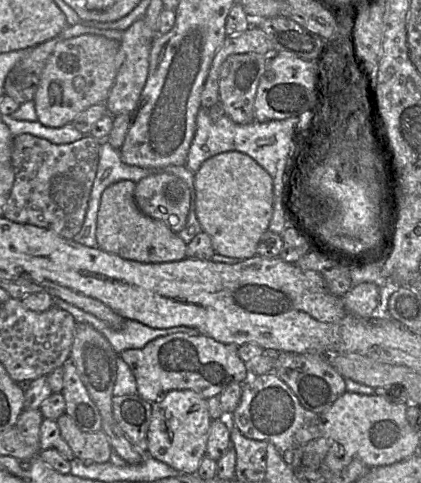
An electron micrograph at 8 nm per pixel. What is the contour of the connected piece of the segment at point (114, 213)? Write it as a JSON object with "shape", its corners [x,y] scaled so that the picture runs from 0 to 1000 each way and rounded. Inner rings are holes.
{"shape":[[[287,373],[259,383],[242,400],[228,460],[230,511],[245,520],[276,526],[295,536],[335,545],[392,545],[428,540],[442,530],[444,505],[397,470],[385,458],[363,453],[328,431],[321,410],[323,379],[309,373]]]}

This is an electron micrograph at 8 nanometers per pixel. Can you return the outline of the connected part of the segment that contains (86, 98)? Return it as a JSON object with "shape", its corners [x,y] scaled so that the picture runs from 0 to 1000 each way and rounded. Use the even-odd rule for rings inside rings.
{"shape":[[[223,70],[143,83],[107,128],[78,203],[90,251],[107,263],[140,265],[214,219],[249,213],[290,128],[285,85]],[[183,159],[202,166],[197,180],[176,176]]]}

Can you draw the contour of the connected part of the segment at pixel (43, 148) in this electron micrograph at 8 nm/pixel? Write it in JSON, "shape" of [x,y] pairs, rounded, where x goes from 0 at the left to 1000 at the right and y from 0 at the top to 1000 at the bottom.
{"shape":[[[74,277],[31,286],[26,340],[33,377],[7,449],[124,476],[171,495],[192,474],[238,327],[238,290],[214,280],[162,298],[126,298]]]}

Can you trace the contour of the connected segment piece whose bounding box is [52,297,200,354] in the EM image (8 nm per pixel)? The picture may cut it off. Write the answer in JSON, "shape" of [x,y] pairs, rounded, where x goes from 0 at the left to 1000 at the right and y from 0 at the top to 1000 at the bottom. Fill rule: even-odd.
{"shape":[[[124,615],[128,634],[159,644],[181,669],[216,673],[238,687],[264,712],[278,733],[302,723],[335,723],[368,700],[435,687],[447,694],[475,694],[473,685],[456,677],[416,675],[406,679],[371,681],[318,663],[297,663],[285,683],[259,679],[249,667],[223,652],[207,648],[140,617]]]}

